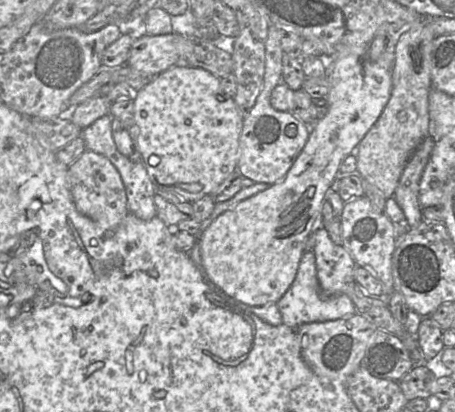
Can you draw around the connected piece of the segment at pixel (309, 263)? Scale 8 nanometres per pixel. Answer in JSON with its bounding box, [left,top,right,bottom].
[276,252,357,329]

